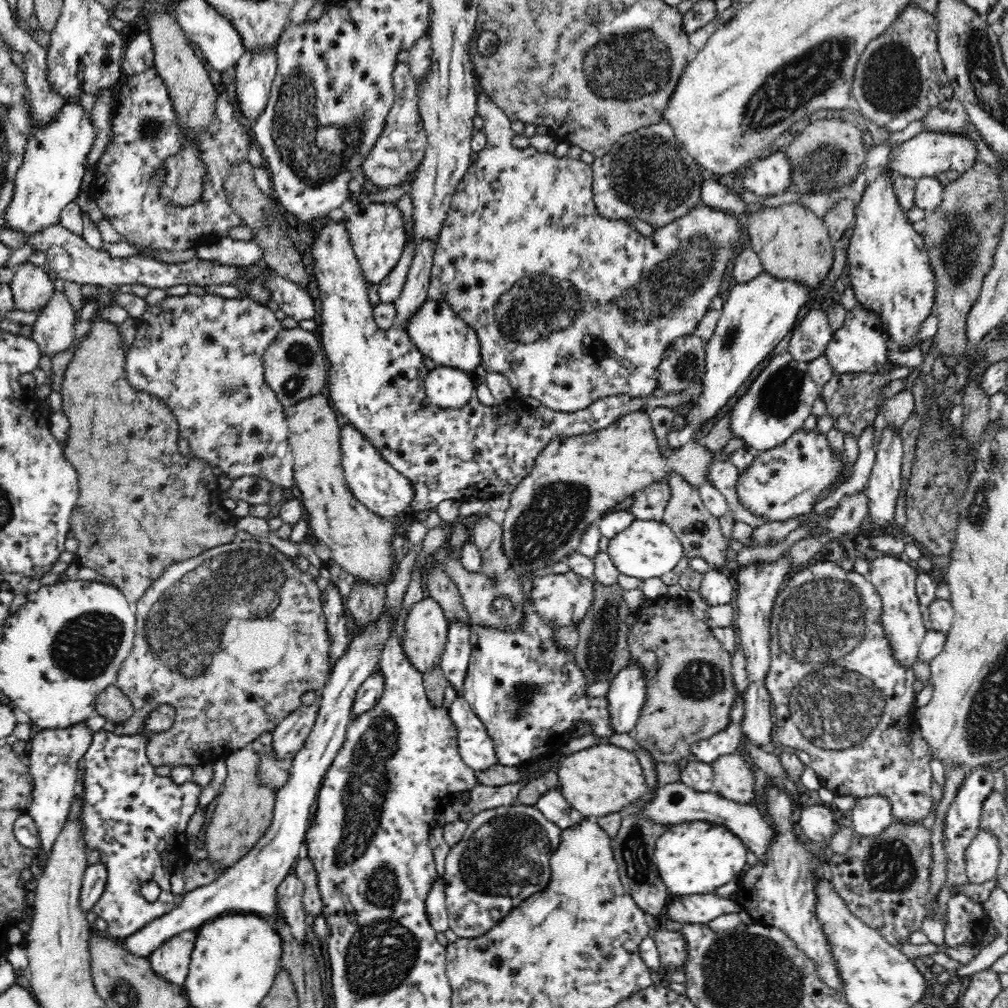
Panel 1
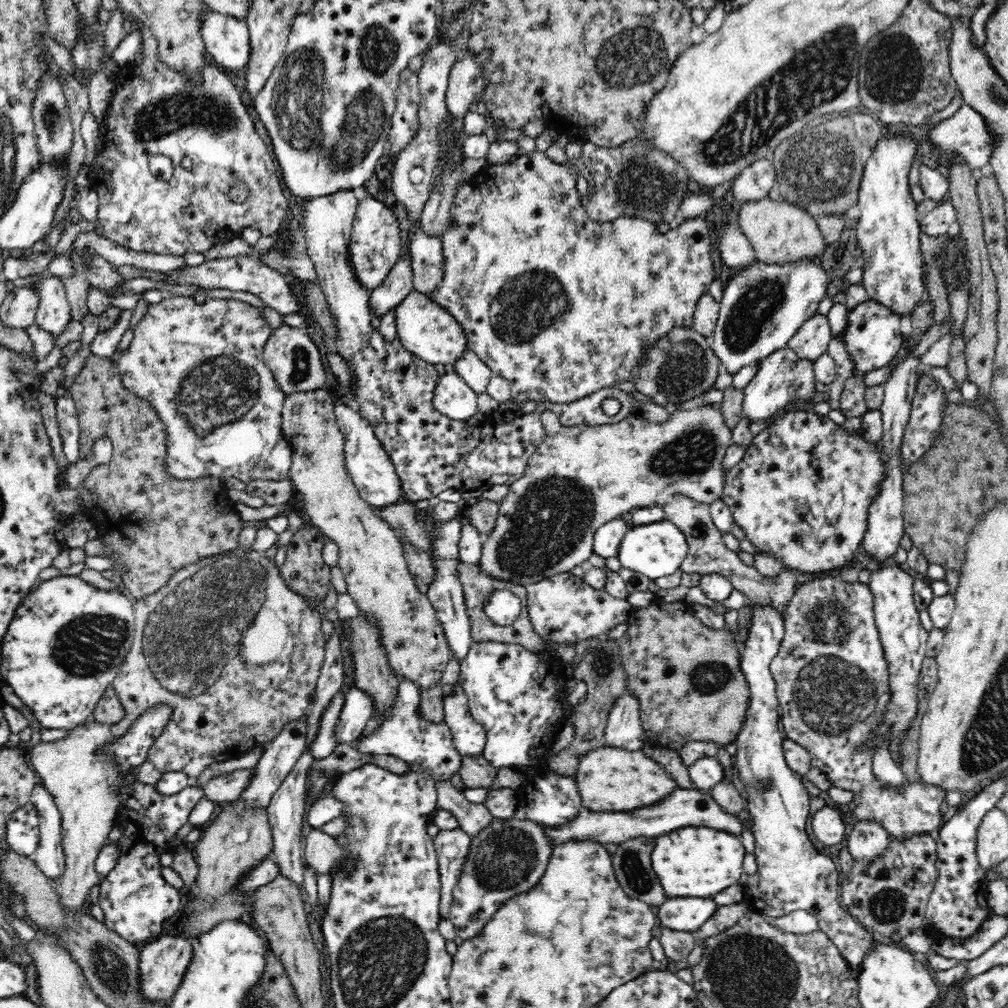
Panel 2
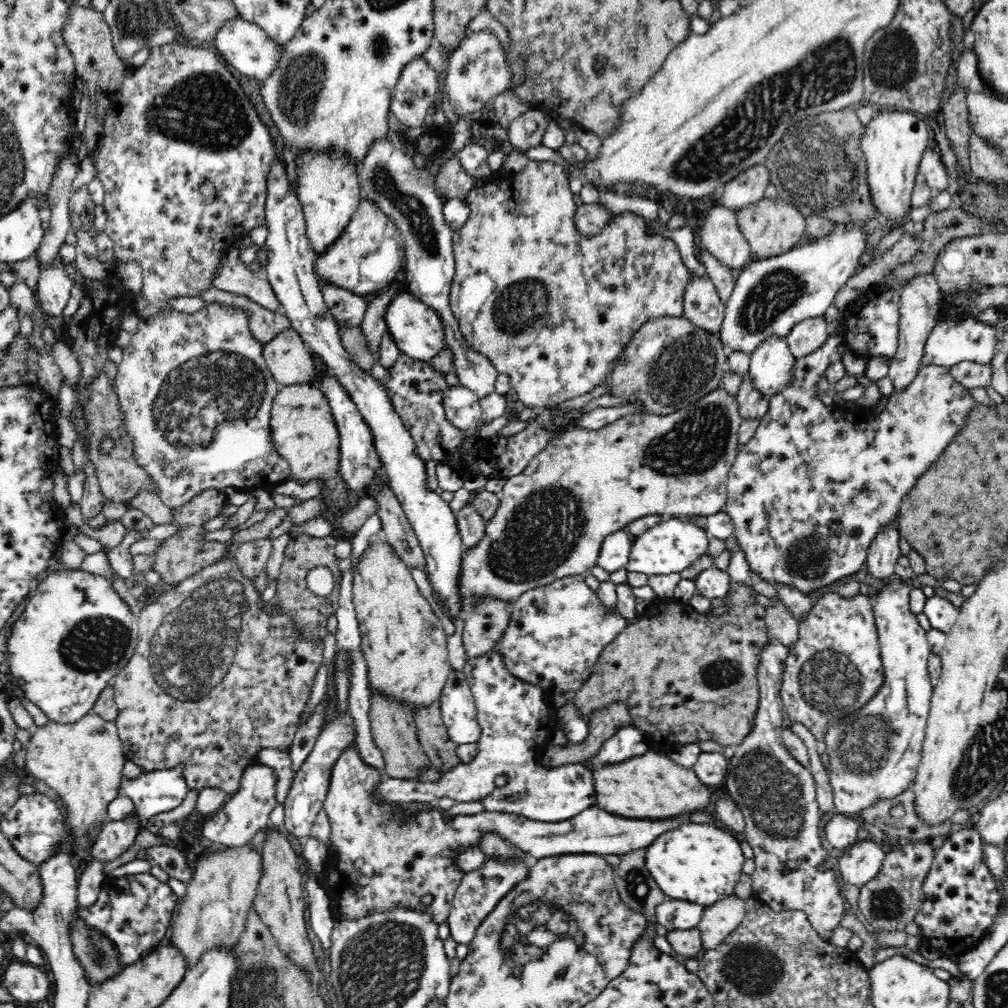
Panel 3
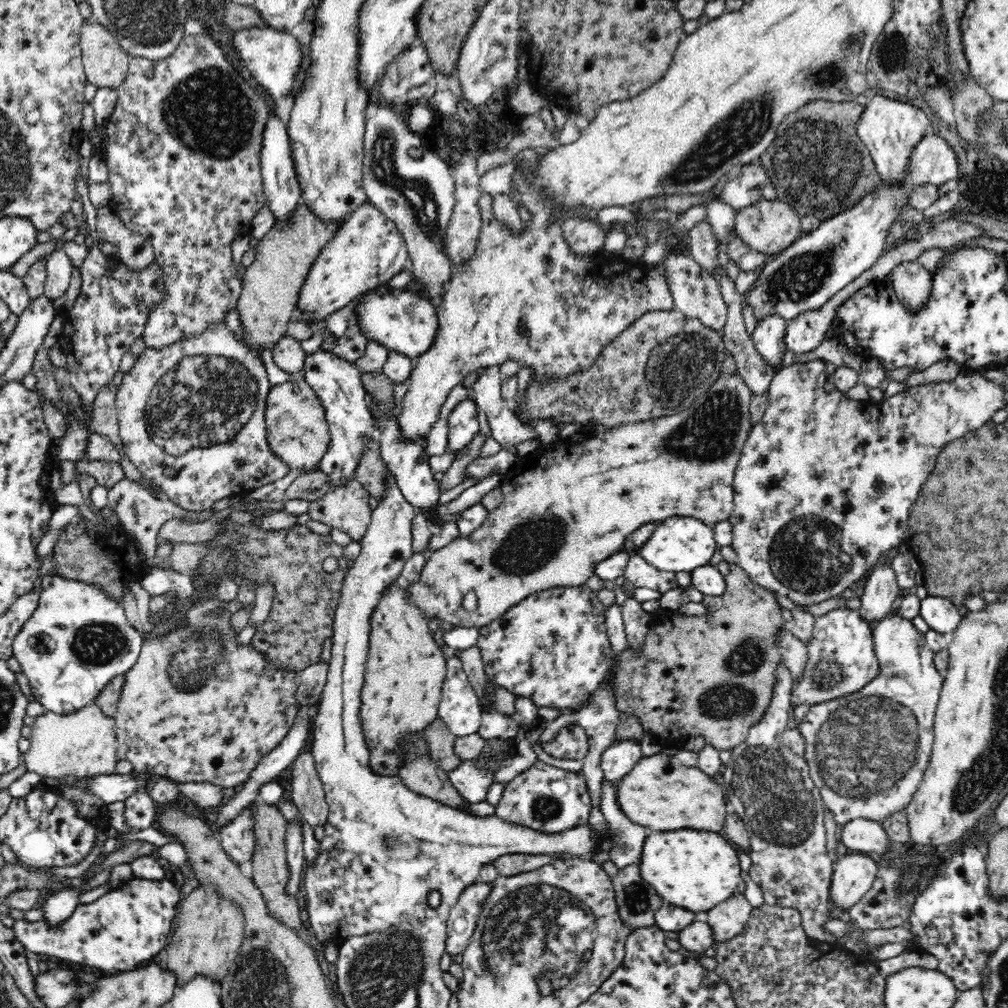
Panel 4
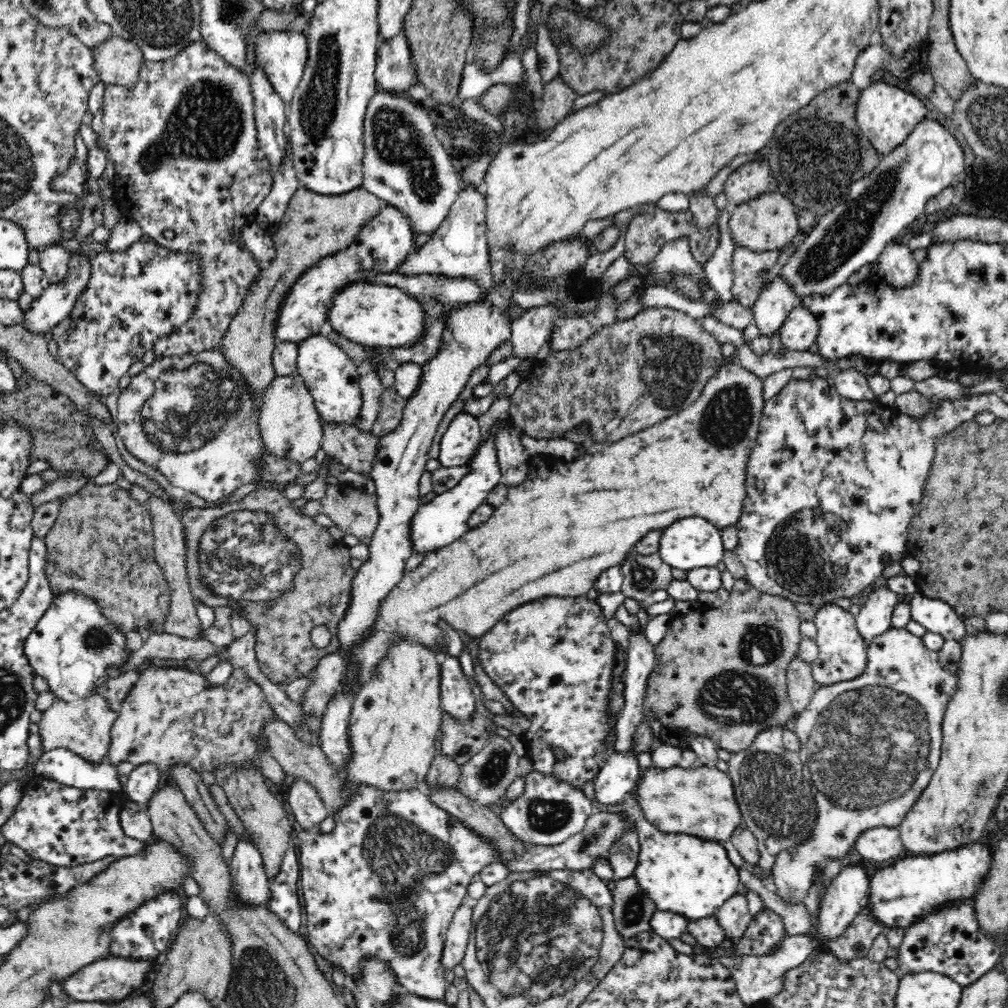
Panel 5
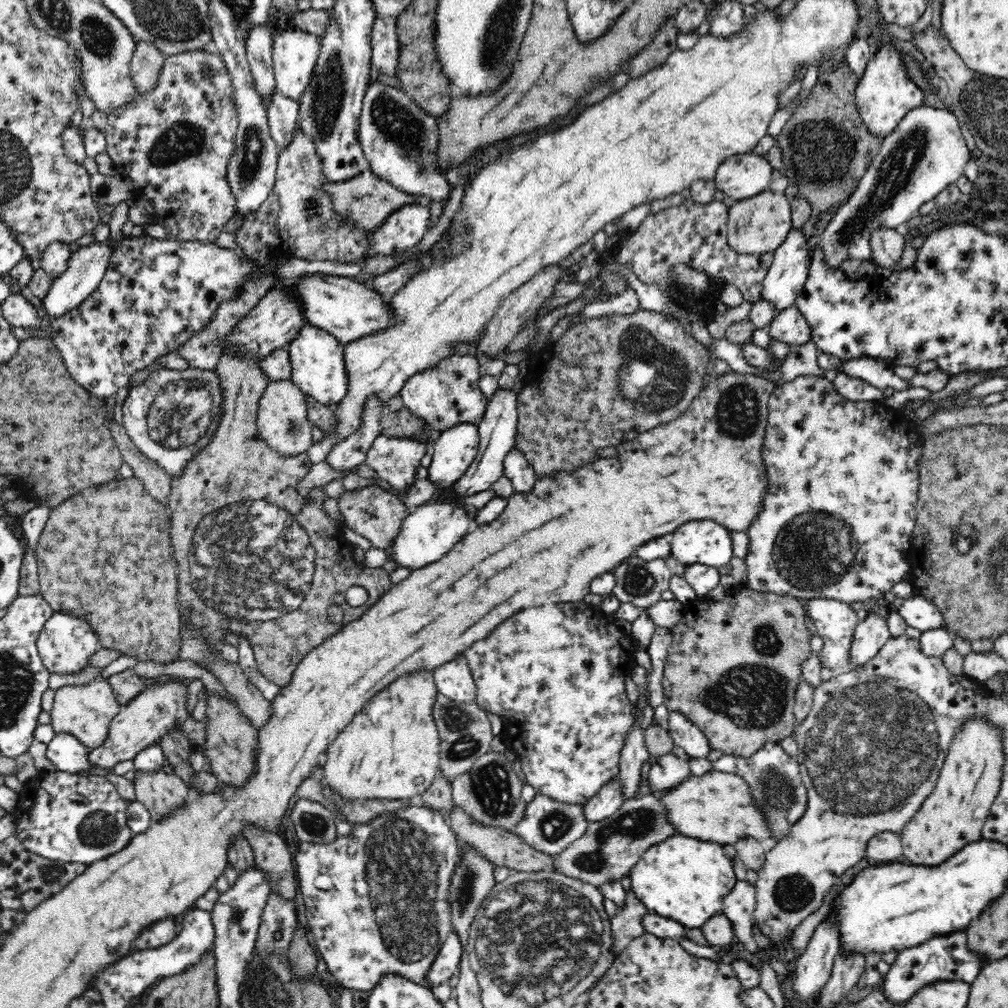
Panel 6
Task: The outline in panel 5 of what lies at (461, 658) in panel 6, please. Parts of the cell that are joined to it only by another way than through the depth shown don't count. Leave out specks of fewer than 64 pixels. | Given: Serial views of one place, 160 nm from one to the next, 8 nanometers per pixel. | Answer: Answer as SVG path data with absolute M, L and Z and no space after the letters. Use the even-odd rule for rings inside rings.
M456 630L447 633L448 652L441 657L441 710L457 722L470 722L477 712L476 699L466 679L460 657L462 638Z

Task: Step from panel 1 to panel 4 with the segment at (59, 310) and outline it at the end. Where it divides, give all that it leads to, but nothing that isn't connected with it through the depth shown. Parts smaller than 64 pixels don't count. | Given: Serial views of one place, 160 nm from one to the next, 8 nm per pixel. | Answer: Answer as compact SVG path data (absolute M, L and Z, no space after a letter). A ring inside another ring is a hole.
M62 250L50 254L46 266L47 278L43 296L53 301L66 294L74 267L70 263L70 258Z

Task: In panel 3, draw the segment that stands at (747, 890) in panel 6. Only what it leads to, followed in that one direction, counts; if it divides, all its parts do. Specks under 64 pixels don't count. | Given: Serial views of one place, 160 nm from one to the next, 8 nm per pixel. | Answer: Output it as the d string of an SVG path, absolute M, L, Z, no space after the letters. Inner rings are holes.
M735 894L705 907L697 929L702 939L702 949L710 950L740 926L746 914L745 900Z

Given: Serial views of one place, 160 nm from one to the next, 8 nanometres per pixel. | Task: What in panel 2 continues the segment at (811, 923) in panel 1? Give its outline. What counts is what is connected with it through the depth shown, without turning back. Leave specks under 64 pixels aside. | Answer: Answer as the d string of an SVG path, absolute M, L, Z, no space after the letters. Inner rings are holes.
M752 605L751 624L746 631L746 641L741 656L740 669L744 673L744 679L750 689L750 700L746 719L737 736L737 751L734 755L736 764L737 782L741 786L742 798L746 800L745 811L752 816L750 829L755 836L755 857L757 870L755 874L748 875L745 883L742 902L748 909L754 912L764 913L771 917L781 917L795 910L804 910L816 918L818 930L824 931L826 936L840 951L844 961L848 963L850 973L859 972L861 962L864 960L866 950L870 948L873 935L868 932L850 913L845 909L839 898L840 873L836 864L829 855L821 853L808 839L806 822L810 818L810 794L802 785L801 776L796 774L785 761L783 742L778 730L778 699L776 683L772 678L771 663L779 652L783 636L784 626L781 612L770 605Z

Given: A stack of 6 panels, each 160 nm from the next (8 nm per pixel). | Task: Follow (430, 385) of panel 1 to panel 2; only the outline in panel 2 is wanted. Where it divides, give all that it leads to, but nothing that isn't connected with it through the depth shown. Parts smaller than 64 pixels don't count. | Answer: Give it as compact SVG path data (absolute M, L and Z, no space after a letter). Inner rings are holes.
M447 368L447 371L443 376L439 376L436 386L434 386L433 392L433 405L436 410L439 410L442 414L445 414L448 418L452 420L462 420L462 422L467 422L470 416L474 416L478 412L478 393L474 392L466 384L466 382L456 374L455 370L452 368Z

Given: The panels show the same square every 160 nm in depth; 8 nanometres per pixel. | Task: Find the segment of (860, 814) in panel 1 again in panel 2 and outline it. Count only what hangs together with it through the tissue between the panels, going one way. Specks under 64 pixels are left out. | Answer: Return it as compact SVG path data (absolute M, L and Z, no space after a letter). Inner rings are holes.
M864 818L853 824L847 846L853 861L870 863L888 846L891 835L877 820Z

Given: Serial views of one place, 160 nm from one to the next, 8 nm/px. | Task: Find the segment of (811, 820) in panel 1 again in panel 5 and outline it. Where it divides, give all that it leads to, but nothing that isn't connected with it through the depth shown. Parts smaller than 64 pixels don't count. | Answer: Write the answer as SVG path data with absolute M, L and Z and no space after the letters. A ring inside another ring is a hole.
M876 826L866 829L858 834L853 848L862 855L863 862L871 867L885 865L888 863L886 860L891 863L905 852L897 827Z

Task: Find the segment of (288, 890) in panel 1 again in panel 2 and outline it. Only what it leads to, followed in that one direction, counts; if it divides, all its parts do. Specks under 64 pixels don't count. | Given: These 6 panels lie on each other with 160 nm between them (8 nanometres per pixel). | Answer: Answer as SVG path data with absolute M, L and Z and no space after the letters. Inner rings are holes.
M308 749L302 753L302 756L295 762L294 768L287 774L278 790L272 795L270 804L267 806L269 823L272 825L273 852L280 867L280 874L288 880L296 883L298 889L304 888L305 866L302 862L302 844L307 830L306 820L304 819L304 797L307 793L306 770L311 767L312 755Z

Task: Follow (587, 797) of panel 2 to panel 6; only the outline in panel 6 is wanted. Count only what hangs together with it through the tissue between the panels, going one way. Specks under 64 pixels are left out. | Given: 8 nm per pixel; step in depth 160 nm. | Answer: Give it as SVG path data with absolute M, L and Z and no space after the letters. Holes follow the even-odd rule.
M712 769L702 776L690 774L678 786L672 786L666 792L656 793L660 799L666 819L678 834L719 845L736 844L742 837L754 837L759 841L768 838L770 833L764 823L764 815L752 803L750 787L737 774Z

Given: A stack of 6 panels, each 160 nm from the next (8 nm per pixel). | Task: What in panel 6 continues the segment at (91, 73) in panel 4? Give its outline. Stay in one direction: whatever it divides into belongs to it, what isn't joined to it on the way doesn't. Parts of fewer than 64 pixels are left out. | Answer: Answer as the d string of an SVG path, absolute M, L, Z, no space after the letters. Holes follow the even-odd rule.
M136 41L128 74L138 94L146 94L158 84L164 55L150 42Z

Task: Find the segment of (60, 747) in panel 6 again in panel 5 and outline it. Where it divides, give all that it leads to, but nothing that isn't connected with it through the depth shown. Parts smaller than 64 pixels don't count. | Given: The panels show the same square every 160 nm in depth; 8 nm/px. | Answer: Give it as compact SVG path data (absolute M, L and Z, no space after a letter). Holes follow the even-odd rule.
M68 749L46 751L33 768L35 777L52 779L69 787L123 794L116 765L88 762Z

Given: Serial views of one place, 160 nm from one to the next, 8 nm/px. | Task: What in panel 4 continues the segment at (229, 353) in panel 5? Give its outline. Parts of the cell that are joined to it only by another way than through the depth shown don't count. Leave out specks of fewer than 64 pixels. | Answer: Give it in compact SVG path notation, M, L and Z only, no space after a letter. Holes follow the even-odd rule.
M300 204L293 212L293 217L282 225L275 224L260 241L255 249L255 256L252 263L245 268L243 273L242 292L240 293L237 310L240 314L240 320L243 320L244 336L240 340L244 344L256 348L266 346L268 350L278 342L279 338L286 335L287 322L290 320L290 314L297 305L300 296L300 290L303 281L309 273L310 267L316 256L320 254L320 250L326 247L326 244L336 235L339 230L338 225L324 225L320 219L312 216L308 207Z

